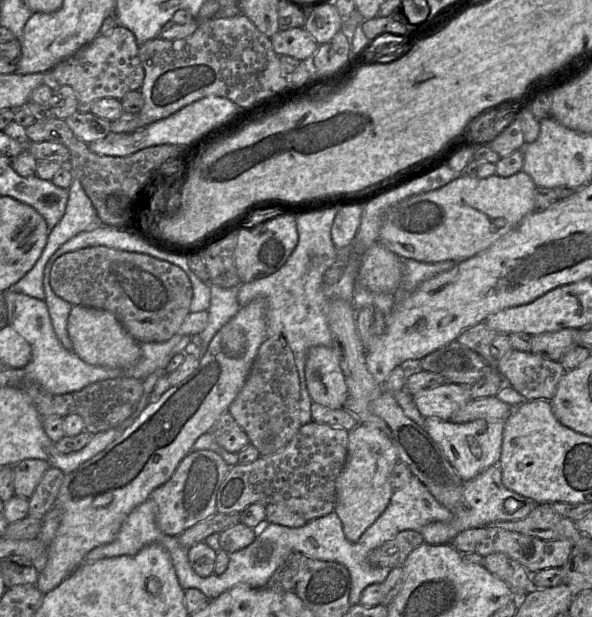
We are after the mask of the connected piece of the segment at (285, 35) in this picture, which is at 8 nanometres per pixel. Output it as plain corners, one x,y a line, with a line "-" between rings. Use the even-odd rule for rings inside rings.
304,28
279,30
270,41
277,55
291,56
299,61
310,61
319,46

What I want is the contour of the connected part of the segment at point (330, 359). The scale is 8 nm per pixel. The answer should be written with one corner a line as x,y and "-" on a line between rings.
333,346
312,347
305,363
305,379
313,402
331,409
343,408
347,385

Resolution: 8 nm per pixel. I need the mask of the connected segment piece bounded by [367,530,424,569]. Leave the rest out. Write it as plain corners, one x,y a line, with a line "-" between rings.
416,530
401,531
393,539
371,550
368,562
376,567
401,567
407,556
416,547
424,543
422,535

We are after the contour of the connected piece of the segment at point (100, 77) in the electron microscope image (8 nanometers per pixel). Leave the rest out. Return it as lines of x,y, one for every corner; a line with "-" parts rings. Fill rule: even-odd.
118,24
111,33
98,34
91,42
44,75
44,85
51,89
70,86
74,90
78,100
77,111
80,113
89,113
93,103
102,98
121,100
127,92
140,90
143,80
144,69
136,38
130,30

